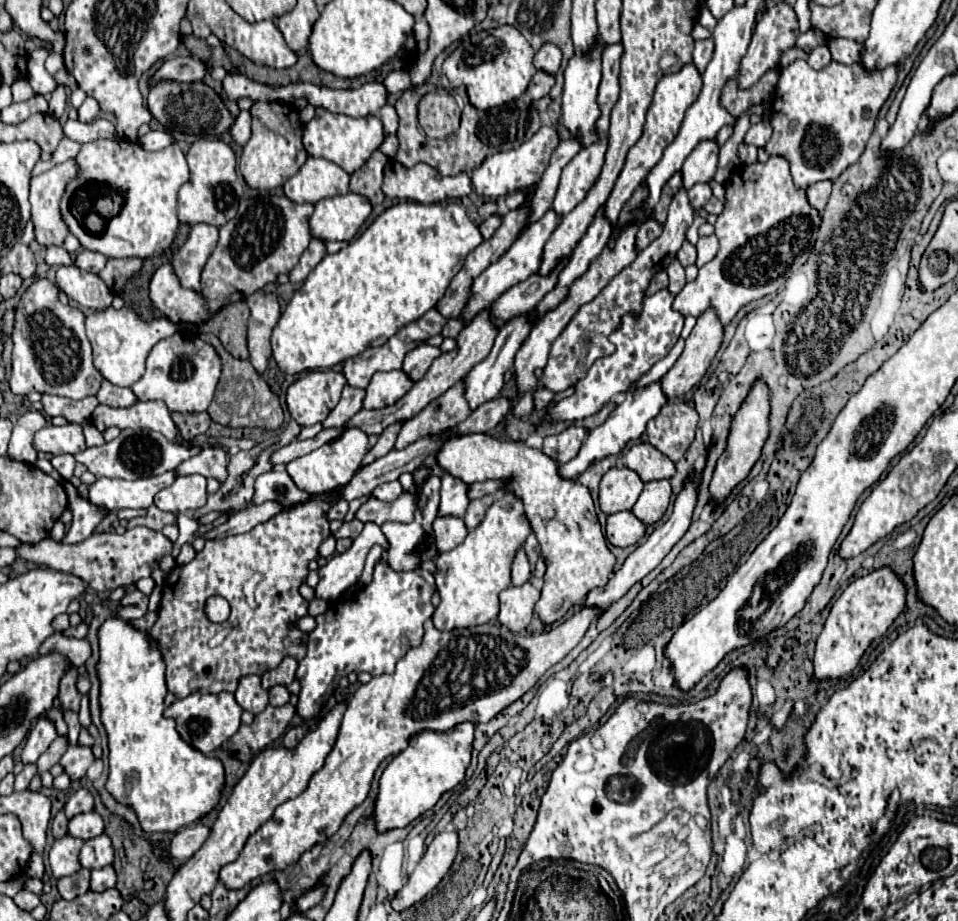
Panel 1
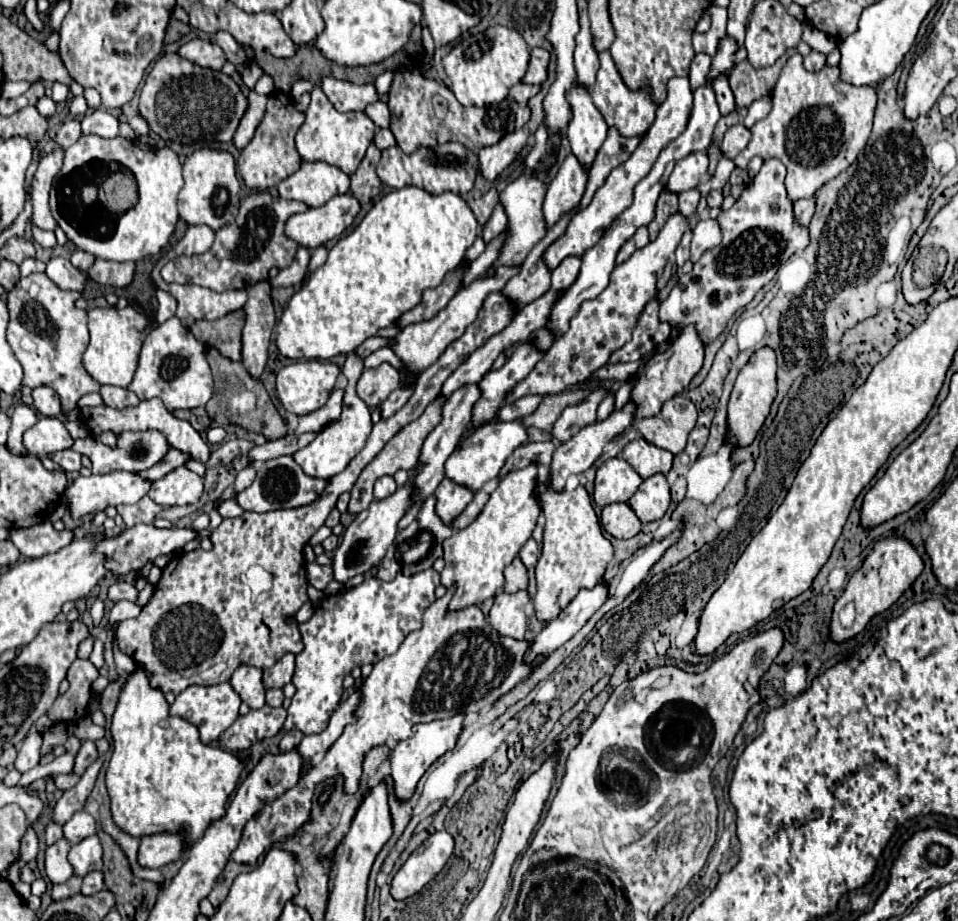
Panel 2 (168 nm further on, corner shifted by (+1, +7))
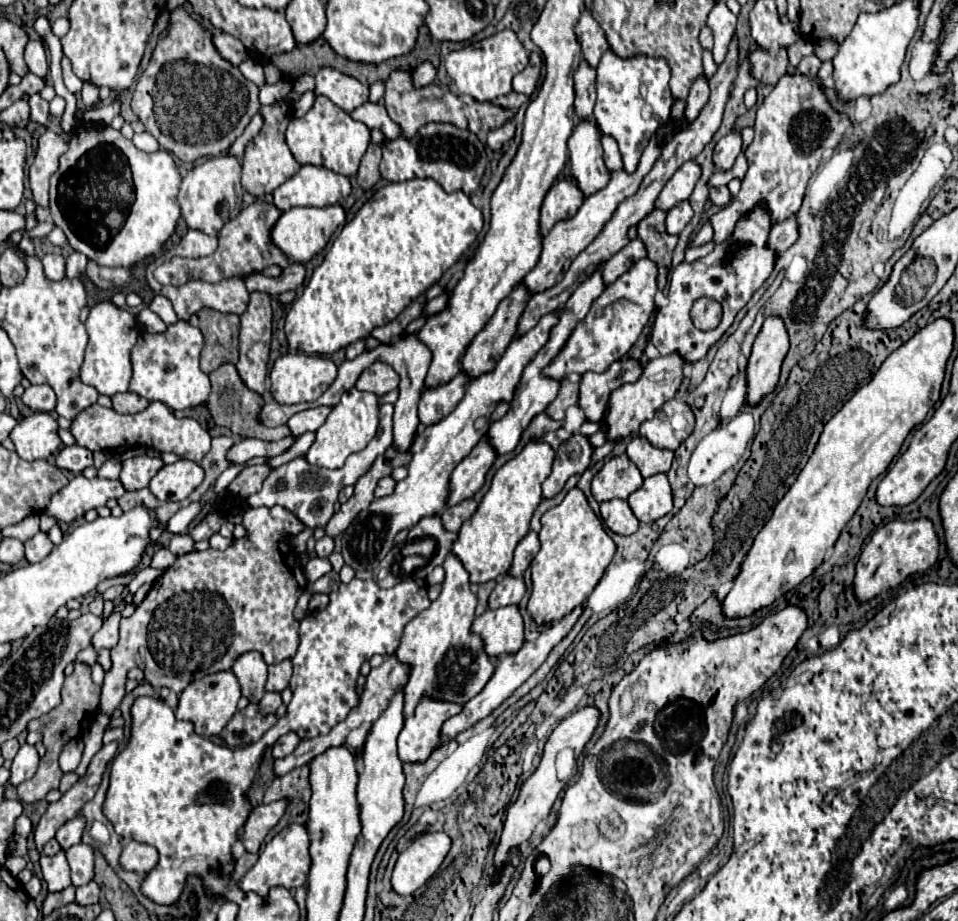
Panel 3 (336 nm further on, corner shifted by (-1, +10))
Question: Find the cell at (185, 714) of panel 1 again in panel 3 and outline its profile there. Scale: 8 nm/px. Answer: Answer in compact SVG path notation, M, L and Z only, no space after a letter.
M215 672L215 674L207 674L201 680L191 682L179 698L179 706L177 706L177 718L179 720L189 720L195 724L195 732L201 736L215 736L223 730L223 726L231 720L231 716L237 710L237 702L241 698L241 688L239 682L235 678L233 672Z

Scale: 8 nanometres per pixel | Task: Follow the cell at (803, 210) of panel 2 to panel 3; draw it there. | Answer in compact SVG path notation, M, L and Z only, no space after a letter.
M787 218L783 220L783 224L775 224L773 230L769 232L769 238L767 238L767 248L773 250L775 254L781 254L783 250L787 250L795 240L797 240L797 220L795 218Z

